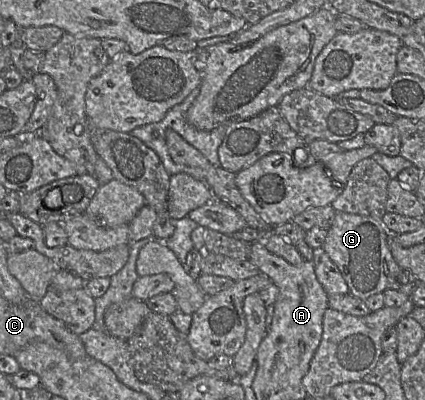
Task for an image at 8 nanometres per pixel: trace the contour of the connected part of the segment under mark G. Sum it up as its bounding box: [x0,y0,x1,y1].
[322,212,402,300]

